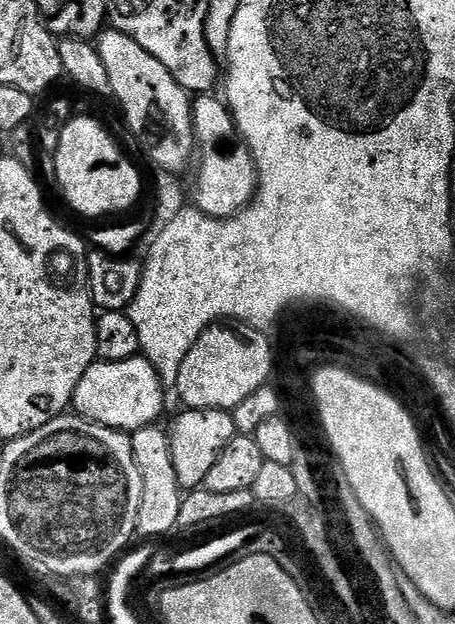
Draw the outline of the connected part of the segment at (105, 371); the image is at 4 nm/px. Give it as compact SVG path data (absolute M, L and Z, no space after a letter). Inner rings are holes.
M139 354L124 362L95 362L80 378L74 391L73 411L77 415L103 424L105 428L117 428L119 432L132 434L137 428L155 423L165 402L164 385L152 362Z

